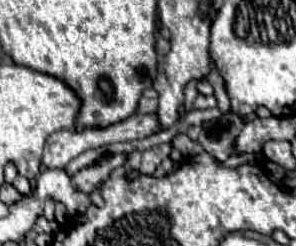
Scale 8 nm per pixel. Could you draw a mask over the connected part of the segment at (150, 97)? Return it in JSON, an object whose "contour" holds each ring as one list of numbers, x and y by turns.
{"contour":[[146,89,142,93,138,113,156,113,156,109,158,109,158,93,154,89]]}

